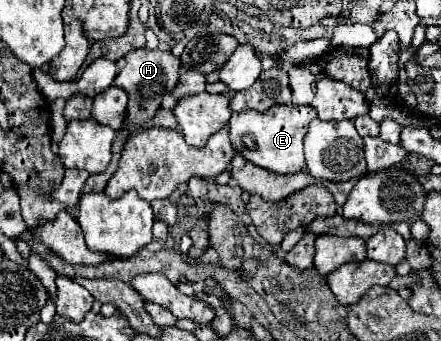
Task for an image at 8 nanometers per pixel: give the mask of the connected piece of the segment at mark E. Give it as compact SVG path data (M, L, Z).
M276 104L266 112L234 112L230 126L230 142L238 154L242 154L252 164L270 170L274 174L296 174L302 172L304 166L304 134L308 132L308 124L316 118L316 110L312 106L296 106L296 104Z

